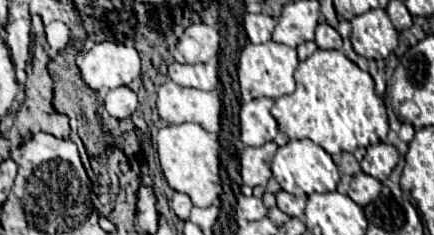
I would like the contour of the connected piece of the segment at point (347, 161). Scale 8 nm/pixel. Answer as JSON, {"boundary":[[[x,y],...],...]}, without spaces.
{"boundary":[[[345,151],[335,157],[335,163],[337,163],[341,175],[357,175],[361,171],[357,159],[351,153],[345,153]]]}

